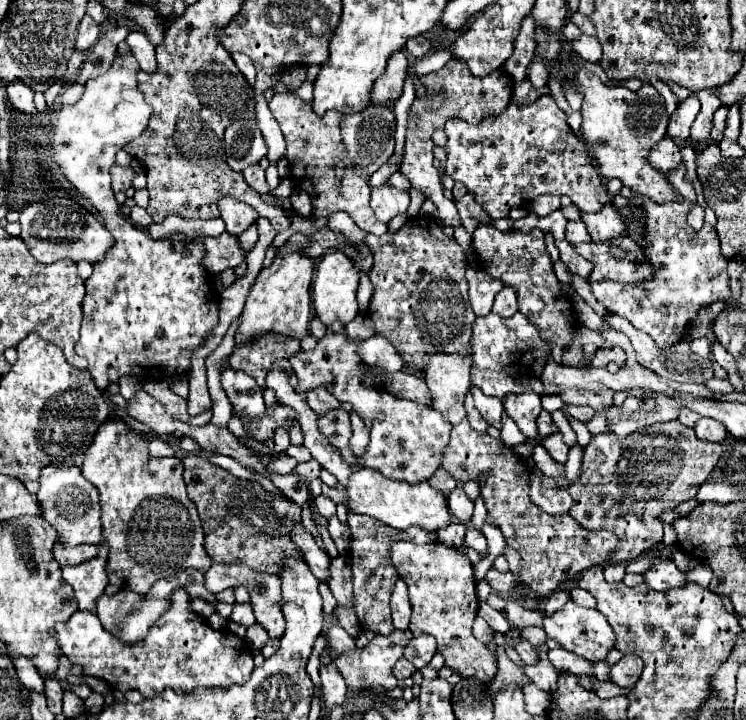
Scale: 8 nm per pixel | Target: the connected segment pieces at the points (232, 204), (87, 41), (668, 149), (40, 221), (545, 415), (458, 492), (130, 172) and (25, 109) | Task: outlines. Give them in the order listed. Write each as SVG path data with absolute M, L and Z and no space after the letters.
M224 195L220 199L218 209L220 209L220 217L226 223L226 231L232 235L240 235L242 231L246 231L258 217L258 213L250 205L236 201L232 195Z
M84 15L84 19L78 25L78 35L76 35L74 49L84 53L98 41L98 37L100 37L100 27L88 15Z
M664 137L658 145L654 145L648 153L648 161L656 167L656 169L674 169L680 163L680 149L674 145L674 141L670 137Z
M50 199L42 203L32 203L22 209L20 213L22 223L22 239L32 253L32 257L40 263L54 263L58 259L72 259L72 261L88 261L98 263L104 259L104 253L114 245L112 233L106 229L104 223L98 221L94 213L84 209L76 201L68 199Z
M542 411L542 413L538 415L536 427L538 427L538 435L540 435L540 437L546 437L546 435L552 435L552 433L558 431L558 429L556 429L556 423L552 421L552 417L550 417L548 411Z
M456 487L456 489L448 495L448 509L450 509L450 515L452 515L458 523L468 525L468 523L470 523L470 517L472 517L472 511L474 511L474 503L466 497L466 493L464 493L462 487Z
M112 165L110 173L112 173L112 189L114 191L126 191L132 185L132 179L134 179L134 169L132 167Z
M10 81L6 85L6 93L8 93L8 99L14 109L18 109L22 113L36 113L34 99L32 99L34 93L24 81Z

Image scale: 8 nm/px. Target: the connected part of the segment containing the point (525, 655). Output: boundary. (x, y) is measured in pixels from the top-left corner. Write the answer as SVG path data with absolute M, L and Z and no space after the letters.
M522 639L520 643L516 643L516 645L514 645L514 649L518 651L520 659L522 659L526 665L534 665L534 663L538 663L538 661L540 661L540 657L538 657L536 649L534 649L526 639Z

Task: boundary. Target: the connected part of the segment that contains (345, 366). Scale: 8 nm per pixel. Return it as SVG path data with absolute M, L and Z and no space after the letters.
M338 321L332 323L314 351L298 351L294 357L290 357L292 369L298 377L296 391L304 395L308 389L326 385L338 401L348 401L360 417L368 417L372 421L370 445L366 455L362 455L364 467L378 469L388 479L402 479L412 485L428 479L440 467L440 453L448 445L452 425L428 405L392 397L382 387L364 387L362 377L366 371L356 355L356 347L358 341L350 341L346 337L344 325Z

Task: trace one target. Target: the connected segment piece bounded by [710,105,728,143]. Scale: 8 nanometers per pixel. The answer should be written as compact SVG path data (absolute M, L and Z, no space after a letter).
M720 107L716 113L714 113L714 125L712 125L712 133L710 133L710 139L714 143L718 143L724 135L724 127L726 127L726 113L728 113L728 107Z

